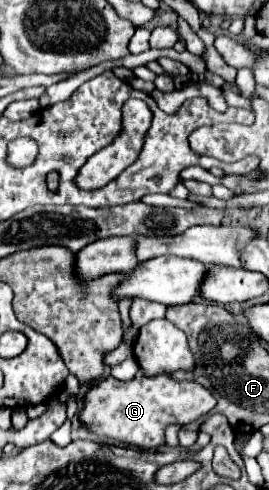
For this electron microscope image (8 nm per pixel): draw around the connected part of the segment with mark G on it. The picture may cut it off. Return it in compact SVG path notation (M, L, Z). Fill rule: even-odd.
M138 370L130 382L120 382L110 376L94 384L86 396L86 406L80 412L80 420L94 434L152 450L164 444L164 430L168 424L190 424L208 414L214 406L214 396L202 388L202 384L188 380L176 382L166 374L144 378L142 370Z

